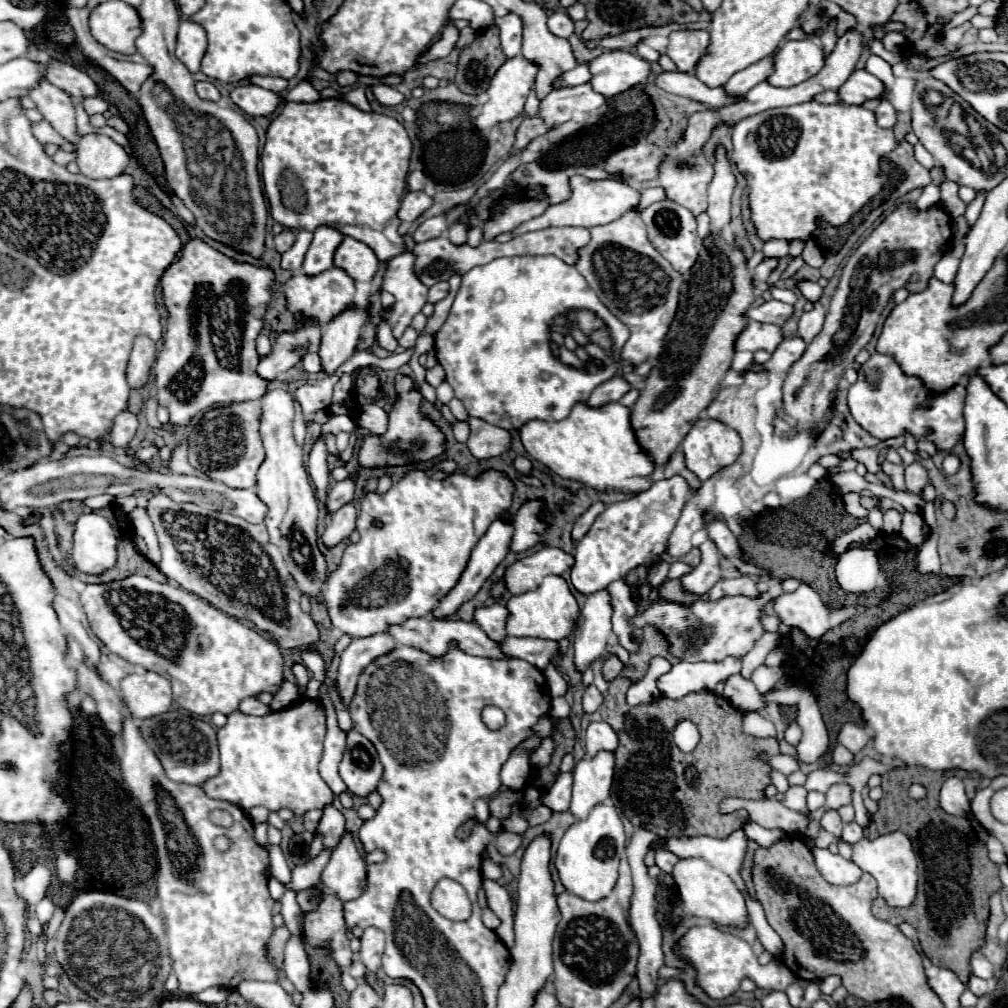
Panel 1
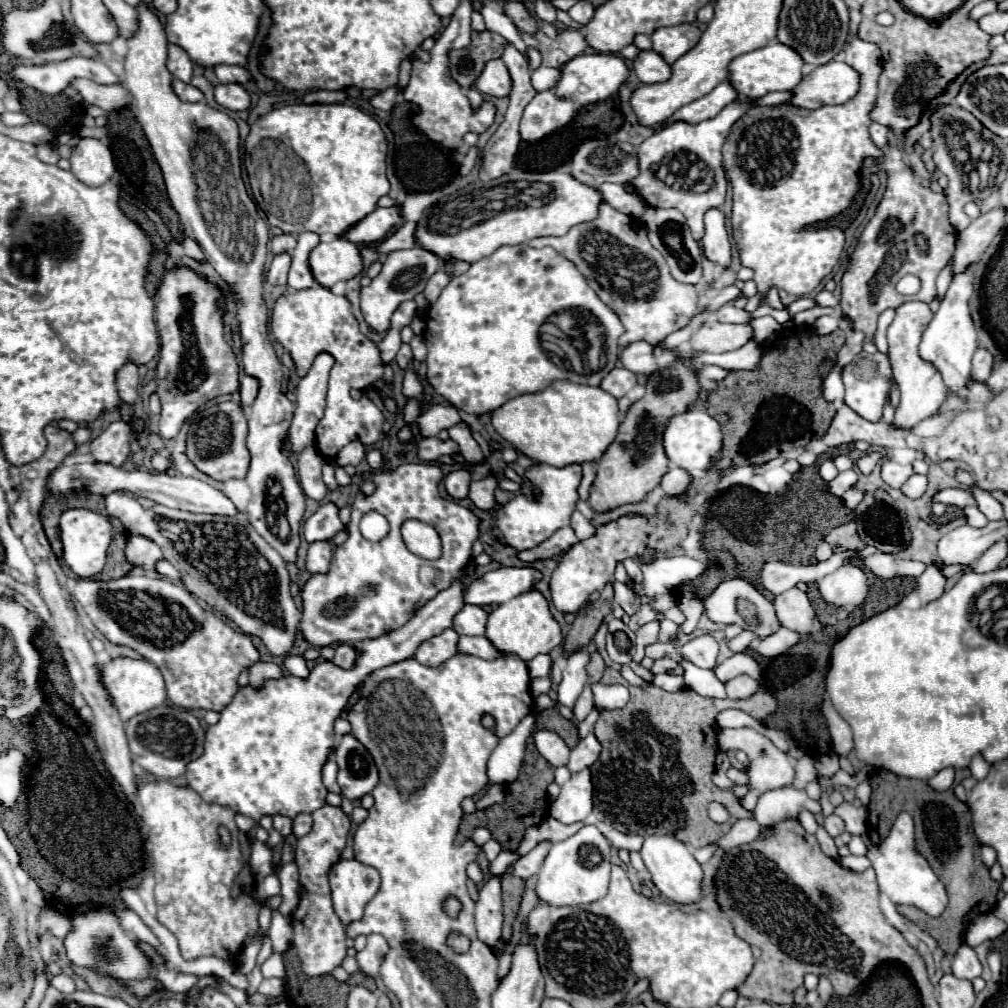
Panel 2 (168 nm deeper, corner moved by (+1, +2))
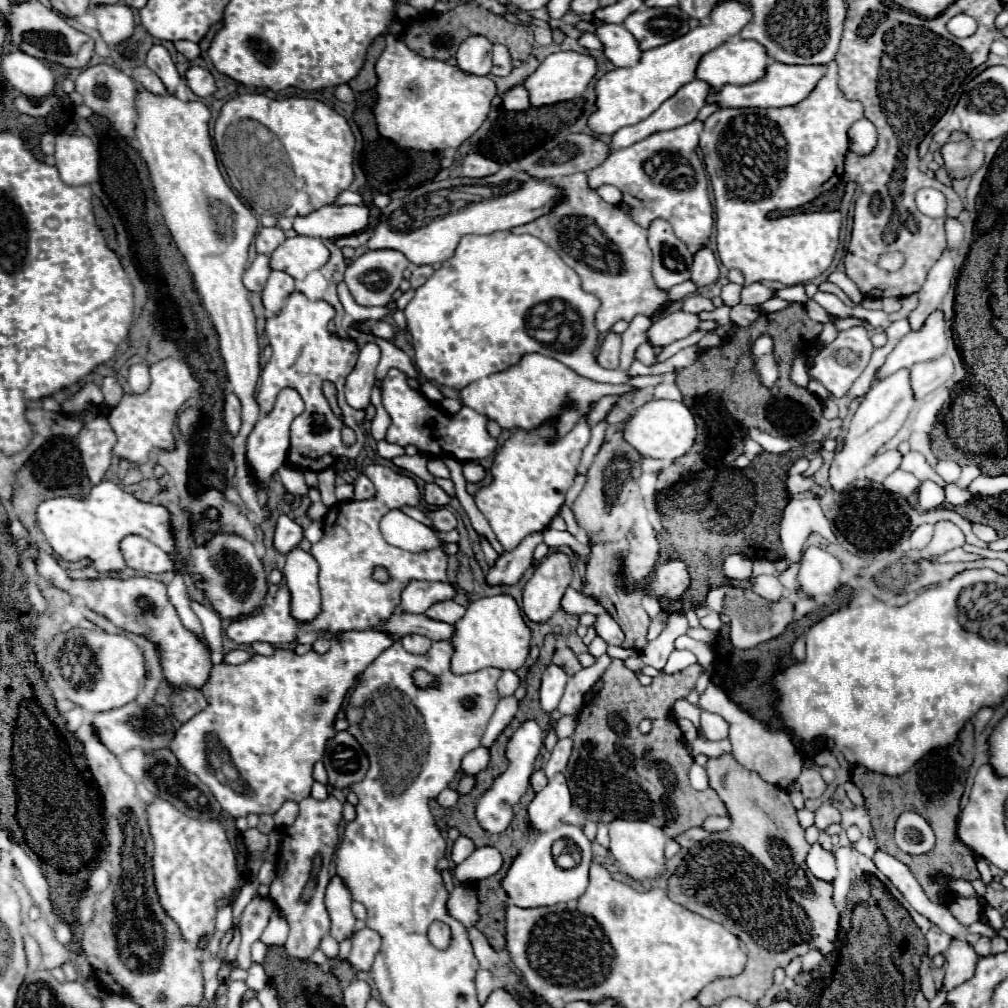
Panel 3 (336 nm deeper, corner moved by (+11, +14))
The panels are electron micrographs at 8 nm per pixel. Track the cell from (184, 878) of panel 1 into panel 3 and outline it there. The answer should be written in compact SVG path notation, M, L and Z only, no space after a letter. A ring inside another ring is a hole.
M155 799L147 807L149 827L155 843L153 873L163 909L177 921L181 935L197 943L201 937L211 937L215 931L217 901L229 899L237 891L239 873L235 853L227 841L225 829L219 821L197 821L169 805L169 801Z

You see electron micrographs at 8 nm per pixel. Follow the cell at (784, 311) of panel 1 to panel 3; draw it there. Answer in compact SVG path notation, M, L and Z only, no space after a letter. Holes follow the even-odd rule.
M695 293L695 295L681 301L681 311L685 311L685 313L699 313L699 311L713 311L713 309L715 307L713 307L711 299L701 297L699 293Z

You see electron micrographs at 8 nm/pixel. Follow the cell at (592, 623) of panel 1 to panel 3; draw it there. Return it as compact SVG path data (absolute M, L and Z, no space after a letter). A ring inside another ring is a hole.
M549 665L543 673L541 679L541 693L539 693L539 701L541 701L541 709L545 713L551 713L557 709L557 703L561 699L561 693L565 691L565 681L569 677L565 675L565 671L557 665Z

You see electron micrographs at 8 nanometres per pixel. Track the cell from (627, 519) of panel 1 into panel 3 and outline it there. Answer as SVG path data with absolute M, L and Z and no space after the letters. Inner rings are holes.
M567 553L545 557L523 589L523 615L533 623L545 623L559 609L561 597L571 583L573 563Z

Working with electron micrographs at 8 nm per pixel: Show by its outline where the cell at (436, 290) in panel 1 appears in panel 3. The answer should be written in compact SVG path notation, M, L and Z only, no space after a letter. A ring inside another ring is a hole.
M421 265L421 267L413 267L413 273L409 277L409 283L411 283L411 289L417 289L421 287L429 277L433 275L433 267L429 265Z

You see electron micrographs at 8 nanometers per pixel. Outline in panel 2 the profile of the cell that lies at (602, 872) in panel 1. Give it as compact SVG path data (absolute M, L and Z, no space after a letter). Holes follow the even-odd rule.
M585 825L573 837L551 845L551 851L539 869L537 895L543 903L549 903L549 905L583 905L607 895L609 877L611 877L611 845L595 825ZM583 845L597 847L599 853L603 855L603 861L595 867L585 867L579 859L579 849Z

